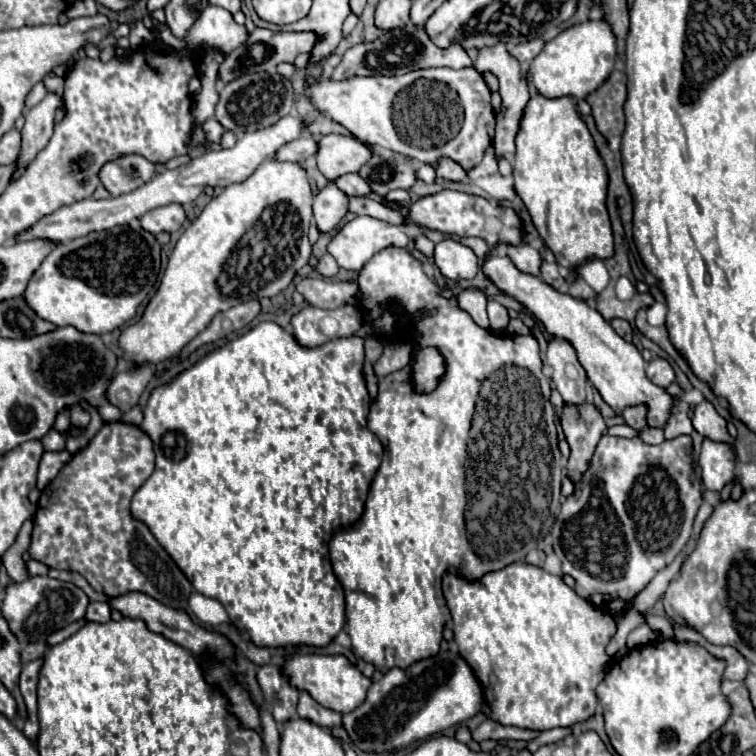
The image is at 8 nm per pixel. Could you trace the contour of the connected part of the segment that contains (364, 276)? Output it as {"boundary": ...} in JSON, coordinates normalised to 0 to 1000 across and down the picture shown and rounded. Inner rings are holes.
{"boundary":[[[511,328],[511,331],[505,331],[503,336],[497,336],[497,339],[476,357],[474,378],[476,378],[476,384],[479,384],[479,389],[481,389],[481,394],[479,394],[479,399],[476,399],[476,410],[479,410],[484,426],[489,426],[500,442],[511,442],[511,444],[519,444],[519,442],[524,442],[524,444],[537,444],[540,434],[545,434],[545,431],[526,429],[526,418],[519,413],[519,402],[516,402],[516,399],[526,399],[540,415],[545,415],[545,413],[550,413],[550,410],[556,410],[556,407],[574,407],[577,415],[569,415],[569,418],[561,418],[561,421],[545,423],[545,426],[548,426],[550,437],[558,442],[553,458],[577,458],[577,460],[585,466],[587,476],[590,476],[590,497],[587,497],[587,503],[582,505],[582,511],[579,511],[571,521],[566,521],[566,524],[556,524],[556,521],[548,521],[548,519],[545,519],[545,511],[542,511],[542,505],[540,505],[540,487],[532,487],[532,489],[526,489],[526,492],[521,492],[521,495],[513,495],[513,497],[508,497],[508,500],[503,503],[500,526],[497,526],[495,537],[489,537],[489,550],[487,550],[487,553],[489,553],[489,569],[503,579],[505,590],[511,593],[511,595],[508,595],[508,603],[505,603],[505,614],[503,614],[500,627],[497,627],[497,632],[495,632],[495,638],[492,638],[492,643],[489,643],[487,661],[484,661],[484,675],[481,675],[481,680],[479,680],[479,685],[476,685],[476,693],[468,693],[466,698],[458,698],[458,701],[444,704],[444,706],[439,709],[439,714],[437,714],[437,741],[439,741],[439,751],[442,751],[444,765],[450,767],[452,778],[455,778],[455,788],[458,788],[458,828],[455,828],[455,833],[460,833],[460,839],[463,839],[466,862],[471,865],[471,870],[495,878],[495,884],[497,884],[500,889],[511,892],[516,884],[540,884],[542,878],[548,878],[548,876],[553,876],[553,873],[561,873],[563,868],[577,868],[577,865],[579,865],[582,849],[585,849],[587,825],[595,820],[595,807],[593,807],[590,794],[587,794],[587,786],[585,786],[585,762],[587,762],[590,757],[598,757],[598,759],[603,759],[603,762],[614,765],[614,767],[630,770],[630,767],[635,767],[635,765],[638,765],[640,759],[646,759],[646,757],[656,757],[656,754],[664,754],[664,751],[669,751],[669,749],[675,749],[675,746],[683,746],[683,743],[693,741],[693,735],[696,735],[701,728],[712,725],[712,717],[720,712],[720,706],[722,706],[725,698],[730,696],[733,683],[735,683],[735,677],[738,677],[738,672],[741,672],[741,635],[743,635],[743,616],[741,616],[741,611],[743,611],[743,603],[741,603],[741,595],[738,595],[738,582],[735,582],[735,577],[733,577],[733,561],[730,561],[728,553],[725,553],[728,505],[725,505],[725,500],[717,495],[717,476],[714,476],[714,468],[712,468],[712,452],[709,452],[709,447],[706,447],[704,442],[701,442],[701,444],[683,444],[683,442],[659,444],[659,442],[646,439],[643,434],[635,434],[635,431],[622,421],[619,413],[614,413],[614,410],[608,410],[608,407],[603,405],[603,397],[601,397],[601,394],[598,394],[598,397],[587,397],[587,394],[579,392],[582,378],[577,378],[577,376],[561,362],[558,349],[556,349],[537,328]],[[667,481],[683,481],[683,484],[688,484],[688,487],[696,487],[696,489],[701,489],[701,492],[712,500],[712,505],[714,505],[714,511],[717,511],[717,513],[714,513],[714,516],[717,516],[714,521],[717,521],[717,526],[720,526],[720,540],[717,540],[714,545],[720,545],[720,548],[714,548],[714,553],[709,556],[709,582],[712,582],[712,577],[717,577],[717,579],[722,579],[722,582],[717,582],[720,587],[706,587],[706,603],[714,608],[714,611],[706,611],[706,630],[677,630],[677,635],[675,635],[672,630],[669,630],[669,632],[667,632],[667,630],[656,630],[656,675],[640,677],[640,680],[646,680],[646,688],[635,688],[635,685],[632,685],[632,688],[619,688],[619,690],[616,690],[616,683],[614,683],[614,675],[616,675],[616,627],[614,627],[616,579],[619,579],[619,571],[622,571],[622,558],[624,558],[624,548],[627,548],[627,537],[630,537],[630,526],[632,526],[632,516],[635,516],[638,503],[646,500],[653,489],[659,489],[659,487],[667,484]]]}

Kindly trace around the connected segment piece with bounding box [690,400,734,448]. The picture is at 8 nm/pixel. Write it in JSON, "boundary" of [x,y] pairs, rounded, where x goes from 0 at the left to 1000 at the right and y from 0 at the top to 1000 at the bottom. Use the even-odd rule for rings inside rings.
{"boundary":[[[929,532],[923,534],[915,548],[913,548],[915,563],[918,569],[937,582],[960,582],[960,587],[966,587],[971,593],[971,579],[963,574],[960,566],[960,556],[944,542],[944,537],[939,532]]]}

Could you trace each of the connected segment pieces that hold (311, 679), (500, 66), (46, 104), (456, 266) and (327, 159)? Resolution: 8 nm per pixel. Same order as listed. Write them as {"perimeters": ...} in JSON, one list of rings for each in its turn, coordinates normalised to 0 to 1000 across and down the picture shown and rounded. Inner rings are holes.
{"perimeters":[[[[421,865],[378,868],[370,884],[373,884],[373,892],[384,899],[384,907],[407,915],[421,931],[437,939],[444,939],[450,944],[458,944],[474,937],[481,929],[484,913],[492,905],[489,897],[479,894],[476,886],[468,878],[463,878],[458,868],[421,868]]],[[[656,58],[651,63],[640,63],[632,71],[632,79],[627,82],[627,90],[640,98],[640,95],[651,95],[656,98],[659,108],[661,108],[661,127],[664,127],[664,140],[661,140],[661,151],[656,153],[656,183],[653,183],[653,196],[659,201],[659,206],[680,206],[680,185],[685,180],[685,169],[690,164],[690,148],[696,148],[696,132],[701,132],[701,116],[690,101],[688,85],[683,77],[677,77],[672,71],[672,66],[667,63],[667,58]]],[[[63,122],[61,130],[34,151],[34,164],[26,175],[29,198],[26,198],[26,206],[21,209],[24,228],[19,228],[19,238],[24,238],[24,233],[29,233],[29,228],[37,222],[37,217],[45,212],[45,206],[63,190],[69,177],[58,177],[58,169],[71,167],[71,161],[66,161],[66,153],[71,156],[71,148],[74,148],[74,143],[82,140],[82,132],[81,127]],[[61,156],[63,156],[63,161],[58,161]]],[[[587,317],[587,320],[577,323],[574,347],[577,347],[579,357],[585,360],[585,365],[603,370],[603,373],[624,370],[635,357],[630,336],[622,328],[606,323],[601,317]]],[[[452,177],[421,180],[421,222],[434,238],[442,238],[450,230],[474,228],[489,206],[487,190],[471,183]]]]}

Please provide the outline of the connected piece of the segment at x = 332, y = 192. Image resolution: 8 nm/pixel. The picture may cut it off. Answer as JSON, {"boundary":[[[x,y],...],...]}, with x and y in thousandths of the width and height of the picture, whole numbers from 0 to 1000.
{"boundary":[[[442,243],[429,249],[415,262],[415,294],[423,310],[434,310],[450,296],[450,291],[460,280],[458,270],[460,270],[460,259],[450,254]]]}

